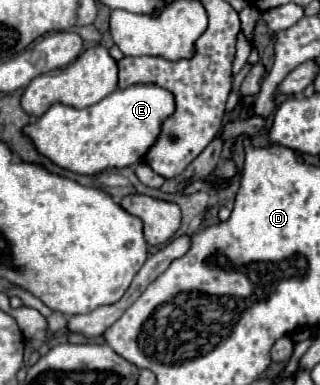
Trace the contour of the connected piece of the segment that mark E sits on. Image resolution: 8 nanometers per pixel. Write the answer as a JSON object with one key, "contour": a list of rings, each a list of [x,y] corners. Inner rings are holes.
{"contour":[[[132,84],[116,90],[94,106],[76,110],[64,104],[52,104],[36,122],[22,128],[38,154],[52,160],[56,166],[96,176],[108,168],[126,168],[144,160],[150,146],[156,142],[164,120],[174,114],[174,94],[156,84]]]}

